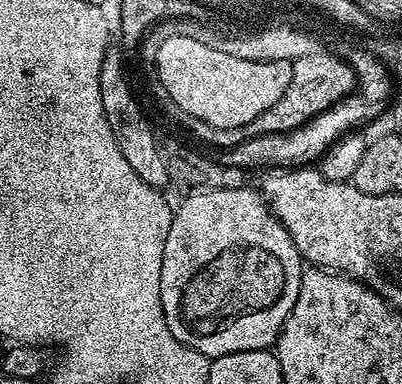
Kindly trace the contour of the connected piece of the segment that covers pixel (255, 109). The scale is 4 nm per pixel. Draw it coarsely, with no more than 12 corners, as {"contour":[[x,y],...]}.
{"contour":[[168,37],[153,66],[216,129],[284,97],[291,61],[244,61]]}

